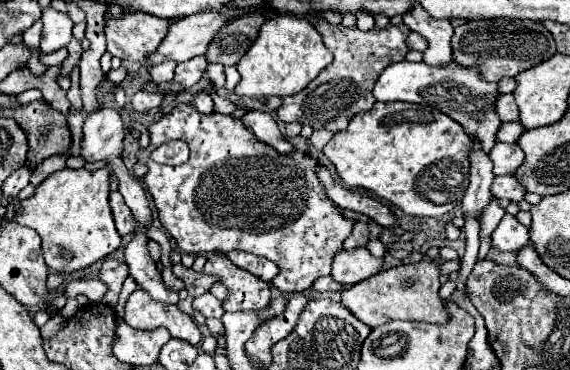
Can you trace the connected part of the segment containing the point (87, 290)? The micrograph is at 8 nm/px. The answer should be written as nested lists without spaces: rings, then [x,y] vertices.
[[[73,279],[63,289],[63,295],[67,297],[67,315],[75,315],[75,311],[79,309],[79,303],[75,301],[79,293],[89,297],[89,301],[101,301],[107,293],[107,285],[101,279]]]

